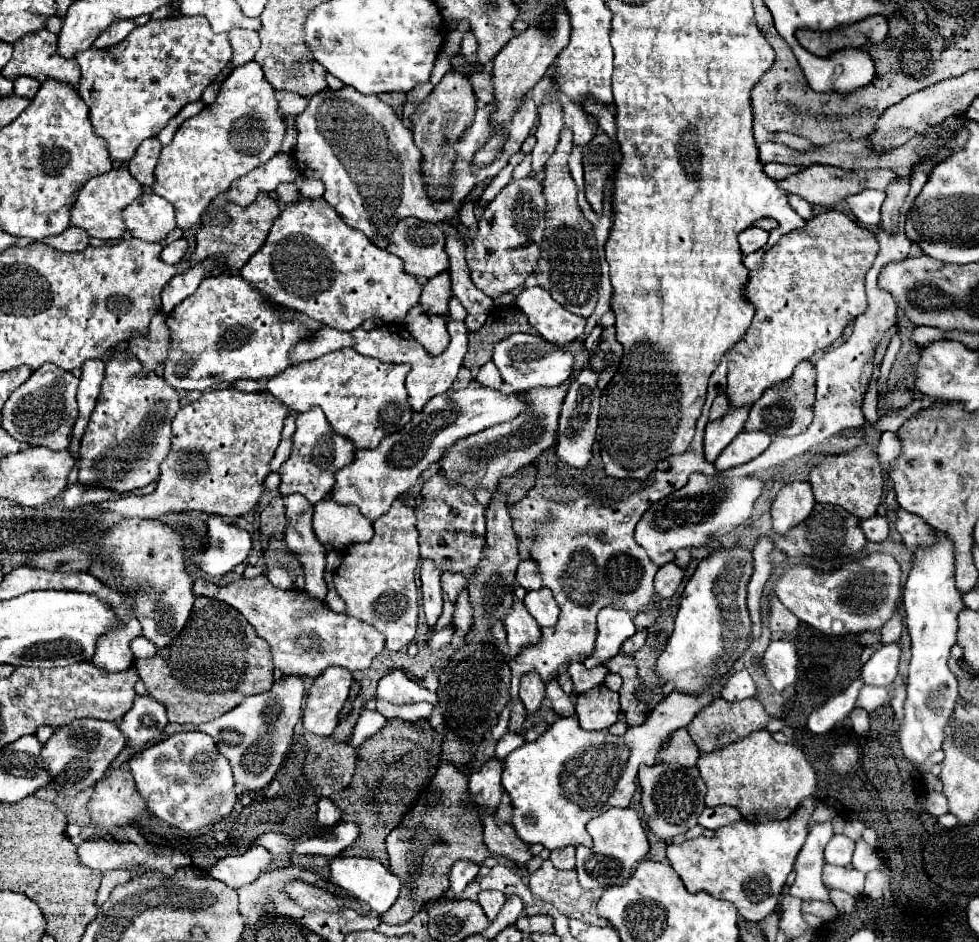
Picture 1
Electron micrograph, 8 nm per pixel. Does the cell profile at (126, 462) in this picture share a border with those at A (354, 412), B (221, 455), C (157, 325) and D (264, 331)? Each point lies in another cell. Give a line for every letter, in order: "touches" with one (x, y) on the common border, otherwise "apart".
A: apart
B: touches (170, 443)
C: touches (138, 360)
D: touches (170, 385)

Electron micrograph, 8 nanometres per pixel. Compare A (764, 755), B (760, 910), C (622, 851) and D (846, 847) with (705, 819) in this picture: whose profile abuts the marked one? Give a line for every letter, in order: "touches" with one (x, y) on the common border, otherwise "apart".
A: touches (730, 806)
B: touches (728, 824)
C: apart
D: apart

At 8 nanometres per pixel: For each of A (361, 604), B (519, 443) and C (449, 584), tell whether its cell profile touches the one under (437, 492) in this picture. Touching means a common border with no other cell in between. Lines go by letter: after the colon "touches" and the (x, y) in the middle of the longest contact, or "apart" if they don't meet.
A: touches (418, 533)
B: touches (455, 483)
C: touches (456, 573)

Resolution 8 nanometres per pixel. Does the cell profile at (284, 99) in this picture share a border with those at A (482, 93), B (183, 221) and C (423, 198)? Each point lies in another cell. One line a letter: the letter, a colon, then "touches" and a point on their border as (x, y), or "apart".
A: apart
B: touches (277, 106)
C: touches (304, 109)

